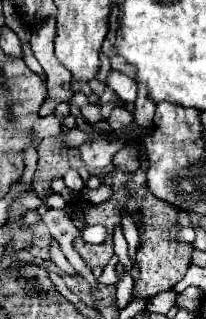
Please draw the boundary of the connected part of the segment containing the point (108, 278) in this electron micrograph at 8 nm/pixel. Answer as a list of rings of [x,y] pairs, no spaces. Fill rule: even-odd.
[[[114,255],[110,262],[105,266],[101,277],[98,279],[98,282],[104,285],[115,284],[118,280],[117,275],[115,275],[115,266],[118,262],[118,258]]]

